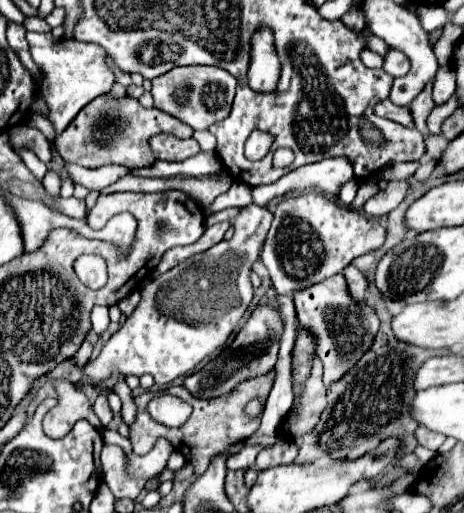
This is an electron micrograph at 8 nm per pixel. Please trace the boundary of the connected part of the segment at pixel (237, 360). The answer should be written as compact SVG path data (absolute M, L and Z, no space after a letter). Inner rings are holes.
M258 306L250 314L246 324L240 328L234 342L230 346L226 346L214 360L210 360L202 370L186 376L184 386L196 398L214 398L214 396L226 394L228 390L232 390L236 384L240 384L244 380L270 372L278 358L280 334L282 334L282 322L280 322L278 310L274 310L270 306ZM268 346L270 346L270 352L268 352Z

